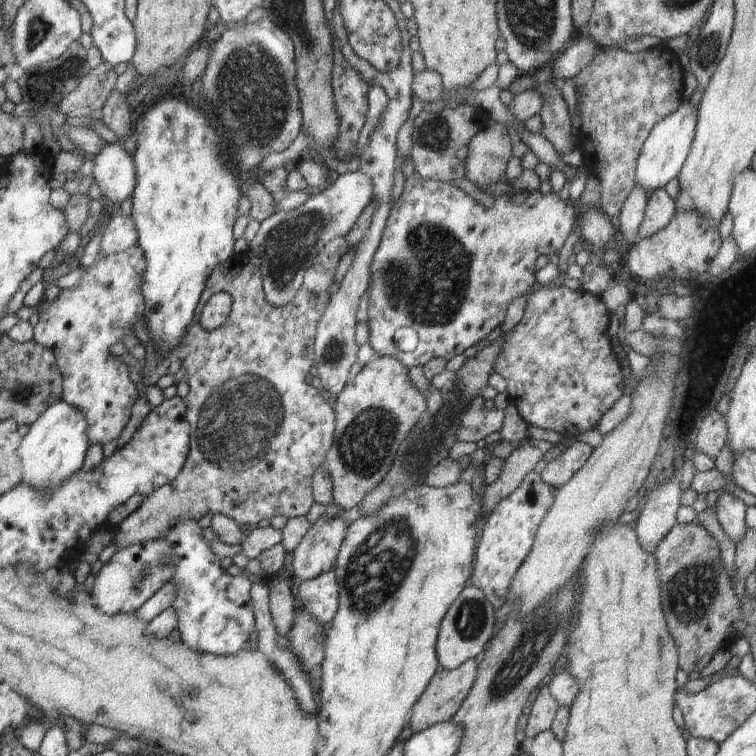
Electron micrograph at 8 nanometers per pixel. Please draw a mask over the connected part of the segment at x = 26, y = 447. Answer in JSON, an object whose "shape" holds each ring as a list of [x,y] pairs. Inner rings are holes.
{"shape":[[[64,401],[53,403],[30,425],[29,433],[19,445],[17,456],[21,465],[21,484],[42,495],[58,491],[81,470],[88,448],[84,416]]]}

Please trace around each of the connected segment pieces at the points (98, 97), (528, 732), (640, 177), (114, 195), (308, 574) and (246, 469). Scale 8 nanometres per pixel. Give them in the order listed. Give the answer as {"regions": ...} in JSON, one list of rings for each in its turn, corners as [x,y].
{"regions":[[[[103,62],[97,68],[91,68],[89,74],[76,86],[76,89],[72,90],[63,99],[60,110],[71,117],[89,117],[95,110],[100,110],[104,107],[108,96],[115,90],[116,80],[116,72],[106,62]]],[[[548,684],[540,686],[540,691],[528,716],[525,728],[526,743],[540,732],[551,730],[559,704],[550,692]]],[[[689,102],[681,104],[677,112],[671,113],[651,131],[651,136],[643,145],[635,171],[635,185],[648,194],[665,188],[680,175],[688,157],[697,124],[697,110]]],[[[108,143],[105,145],[105,148],[93,158],[93,161],[95,164],[93,176],[108,206],[117,208],[124,200],[133,198],[137,179],[131,154],[128,154],[118,143]]],[[[325,514],[312,524],[298,547],[292,552],[294,582],[307,582],[336,567],[342,542],[350,521],[332,518],[326,521]]],[[[344,237],[334,238],[328,242],[316,259],[312,266],[309,266],[307,274],[303,279],[302,287],[298,290],[295,298],[290,303],[282,307],[274,307],[267,302],[261,273],[259,270],[260,260],[250,251],[243,252],[242,254],[233,255],[226,263],[220,264],[214,268],[210,279],[207,281],[204,288],[204,294],[201,295],[199,305],[200,308],[206,307],[208,300],[220,291],[230,294],[233,301],[230,317],[228,321],[220,326],[217,330],[206,331],[198,321],[199,311],[195,313],[195,318],[190,326],[189,332],[184,338],[183,344],[179,345],[178,349],[172,352],[174,359],[182,359],[182,367],[186,370],[186,378],[188,378],[188,386],[190,387],[190,394],[186,400],[187,404],[187,422],[190,424],[191,432],[191,446],[190,453],[181,472],[176,476],[176,479],[170,484],[158,488],[150,495],[143,498],[141,506],[130,514],[120,525],[116,533],[112,535],[111,543],[118,546],[117,551],[129,548],[130,546],[146,543],[147,541],[158,539],[164,533],[169,531],[175,523],[181,519],[196,519],[199,520],[206,513],[212,515],[222,514],[234,520],[236,524],[244,529],[256,528],[257,523],[261,520],[271,520],[278,516],[285,516],[288,519],[297,517],[306,517],[314,500],[313,500],[313,477],[318,471],[318,468],[324,466],[325,457],[333,444],[334,430],[335,430],[335,413],[328,405],[327,395],[324,391],[314,388],[311,384],[306,384],[306,377],[315,366],[315,335],[317,332],[317,325],[322,317],[324,308],[329,302],[328,287],[334,282],[334,275],[339,261],[343,255],[347,253],[347,240]]]]}

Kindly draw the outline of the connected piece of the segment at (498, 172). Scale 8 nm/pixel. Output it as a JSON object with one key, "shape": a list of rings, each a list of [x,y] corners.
{"shape":[[[490,121],[468,145],[466,178],[480,189],[499,182],[511,155],[511,139],[504,123]]]}

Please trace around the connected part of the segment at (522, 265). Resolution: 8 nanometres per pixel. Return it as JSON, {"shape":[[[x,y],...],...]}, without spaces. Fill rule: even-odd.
{"shape":[[[417,172],[406,178],[404,192],[397,202],[393,203],[383,236],[375,253],[371,265],[370,302],[368,302],[368,325],[370,328],[370,347],[378,356],[392,356],[396,358],[408,370],[411,367],[424,367],[434,358],[450,361],[454,356],[462,355],[467,348],[470,348],[481,341],[485,341],[493,330],[501,327],[507,315],[507,306],[510,301],[521,295],[528,295],[538,286],[534,275],[534,263],[540,255],[560,253],[568,236],[570,236],[574,224],[577,223],[577,205],[572,201],[562,201],[553,193],[542,194],[539,192],[524,191],[518,193],[502,194],[495,197],[494,205],[486,210],[474,198],[471,198],[458,186],[445,181],[430,181],[422,179]],[[410,328],[418,336],[418,344],[414,350],[402,350],[396,342],[398,330]]]}

